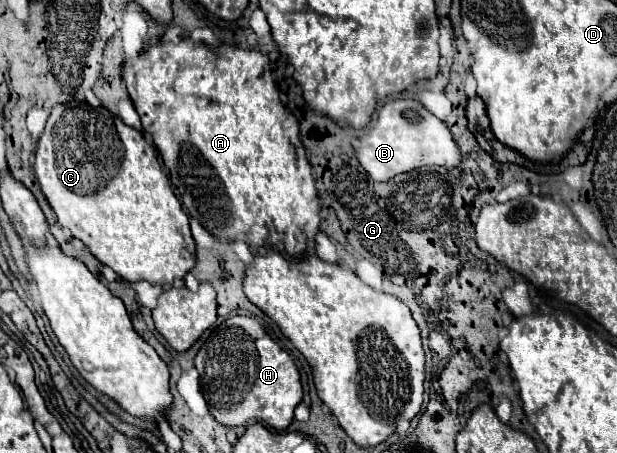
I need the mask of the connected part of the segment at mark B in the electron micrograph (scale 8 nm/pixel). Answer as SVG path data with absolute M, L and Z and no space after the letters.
M397 98L387 100L371 128L359 138L359 148L355 150L357 160L367 170L367 174L377 182L387 182L395 174L411 172L421 166L457 166L461 160L461 154L453 142L453 136L443 120L435 118L431 112L427 112L419 102L411 98Z

